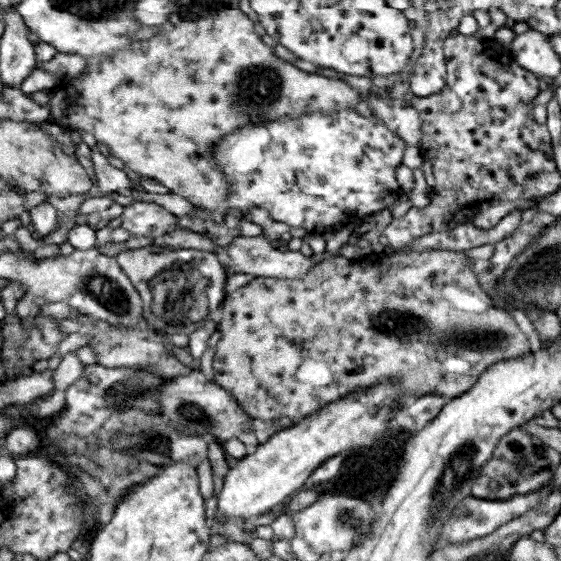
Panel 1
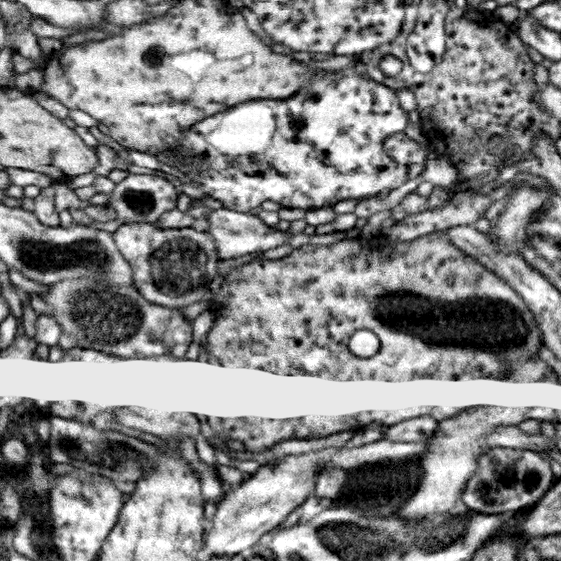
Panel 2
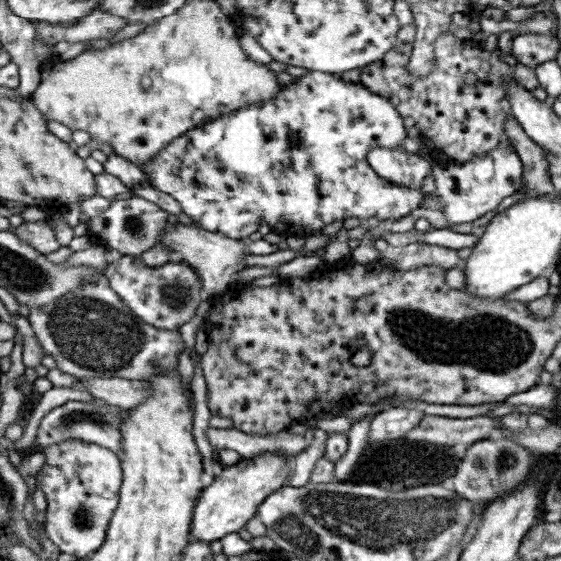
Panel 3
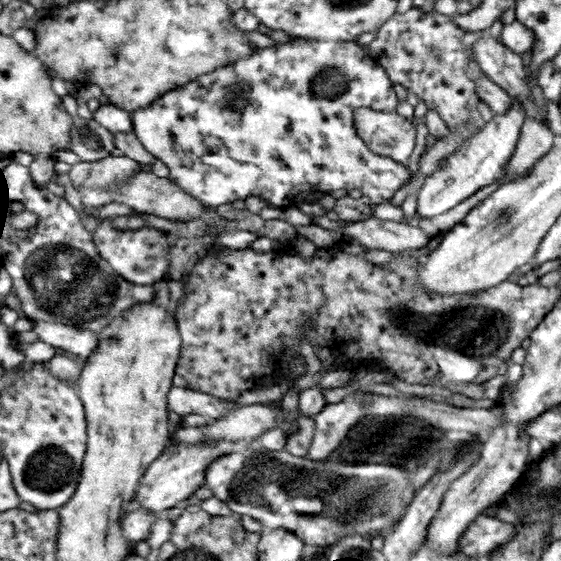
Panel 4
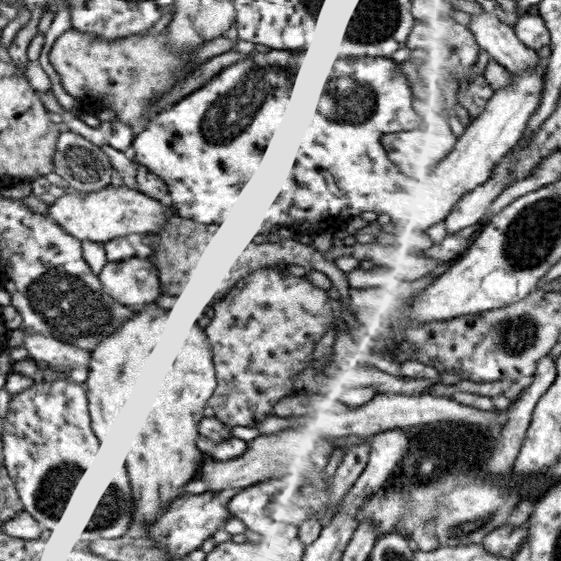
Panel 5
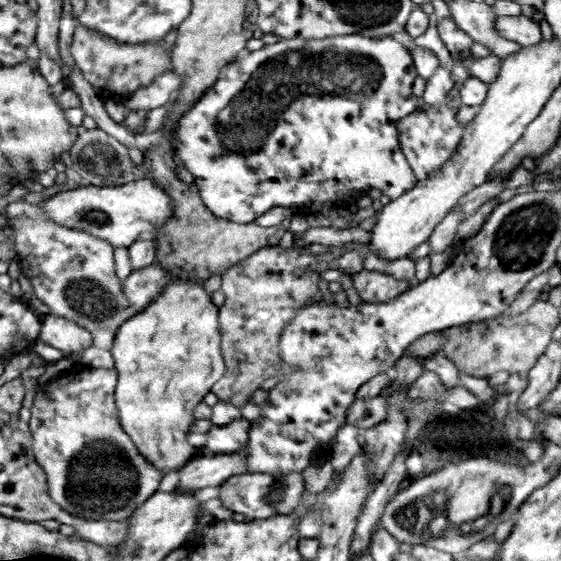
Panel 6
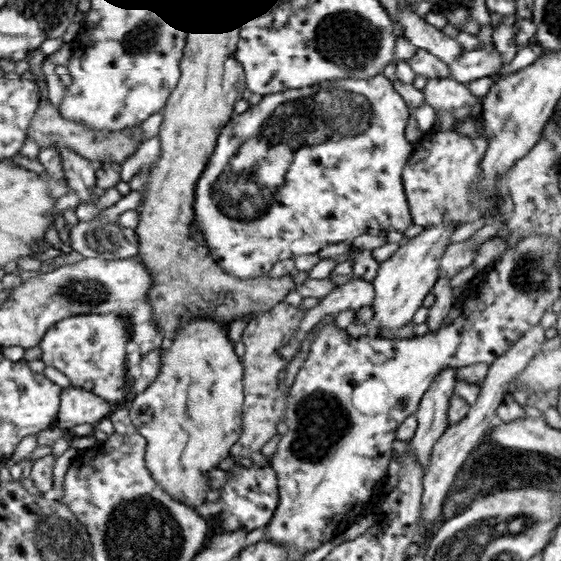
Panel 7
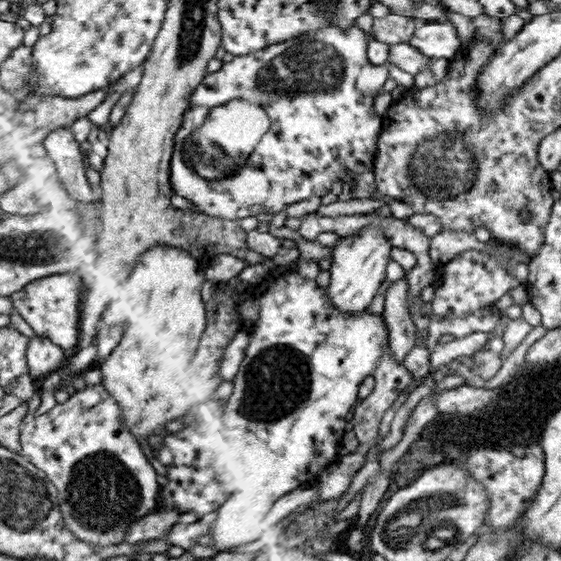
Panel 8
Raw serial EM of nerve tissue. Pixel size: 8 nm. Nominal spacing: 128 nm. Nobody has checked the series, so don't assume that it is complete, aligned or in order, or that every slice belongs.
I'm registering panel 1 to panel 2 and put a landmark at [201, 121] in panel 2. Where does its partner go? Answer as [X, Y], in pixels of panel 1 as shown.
[200, 135]

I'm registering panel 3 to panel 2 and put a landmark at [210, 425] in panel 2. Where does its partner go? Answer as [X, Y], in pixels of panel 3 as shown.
[212, 401]

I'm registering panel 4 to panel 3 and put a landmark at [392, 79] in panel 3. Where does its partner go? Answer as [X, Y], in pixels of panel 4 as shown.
[391, 56]

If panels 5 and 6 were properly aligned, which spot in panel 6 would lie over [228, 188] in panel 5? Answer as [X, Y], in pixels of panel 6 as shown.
[258, 185]

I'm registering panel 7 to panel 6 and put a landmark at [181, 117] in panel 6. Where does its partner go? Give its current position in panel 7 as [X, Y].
[182, 183]

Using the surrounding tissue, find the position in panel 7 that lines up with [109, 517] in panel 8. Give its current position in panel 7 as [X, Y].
[151, 555]

